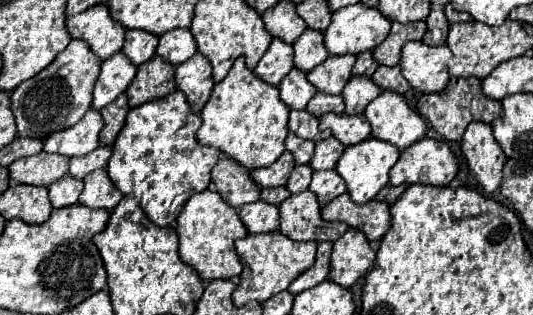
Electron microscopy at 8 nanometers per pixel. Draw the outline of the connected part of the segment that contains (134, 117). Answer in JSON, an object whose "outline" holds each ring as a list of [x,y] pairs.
{"outline":[[[176,90],[164,98],[134,106],[112,146],[110,180],[122,194],[138,198],[146,216],[160,228],[170,226],[178,218],[194,192],[204,192],[210,186],[210,172],[222,152],[198,144],[196,132],[200,126],[200,114],[194,114],[186,96]]]}

